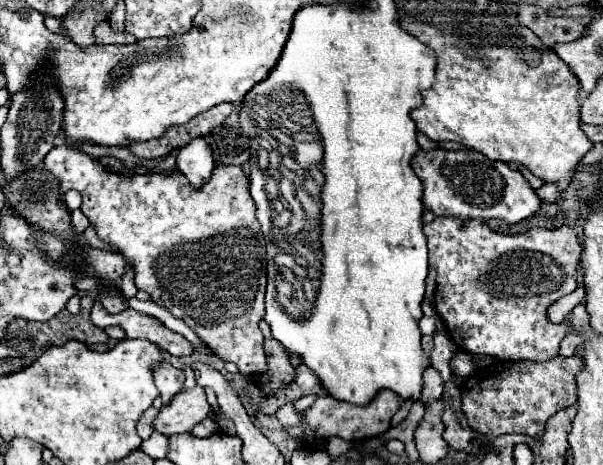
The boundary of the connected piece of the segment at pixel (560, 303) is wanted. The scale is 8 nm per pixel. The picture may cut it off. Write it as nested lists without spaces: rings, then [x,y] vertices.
[[[580,285],[574,293],[570,293],[570,295],[566,295],[566,297],[562,297],[562,299],[558,299],[550,309],[548,309],[548,319],[552,321],[552,323],[562,323],[564,319],[566,319],[566,315],[584,299],[584,287]]]

